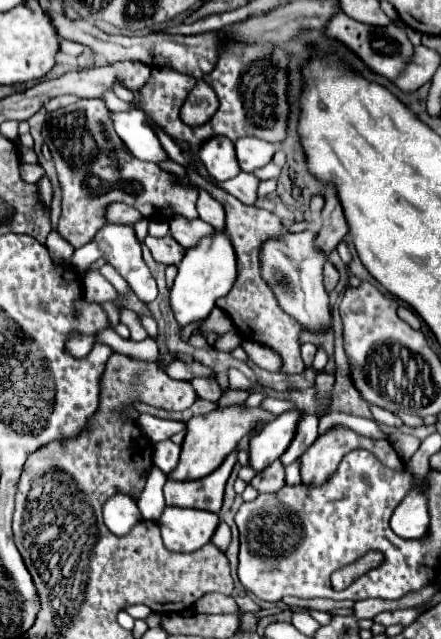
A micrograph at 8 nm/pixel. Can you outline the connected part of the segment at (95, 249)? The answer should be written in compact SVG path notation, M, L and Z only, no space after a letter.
M107 224L105 228L99 230L99 234L89 242L85 244L83 248L75 250L73 254L73 268L83 274L87 270L87 266L99 258L105 258L107 264L111 264L131 286L131 290L137 294L137 298L145 304L153 302L157 298L157 284L155 284L155 278L151 276L151 270L147 268L143 256L141 256L141 244L133 232L133 226L121 226L121 224Z

